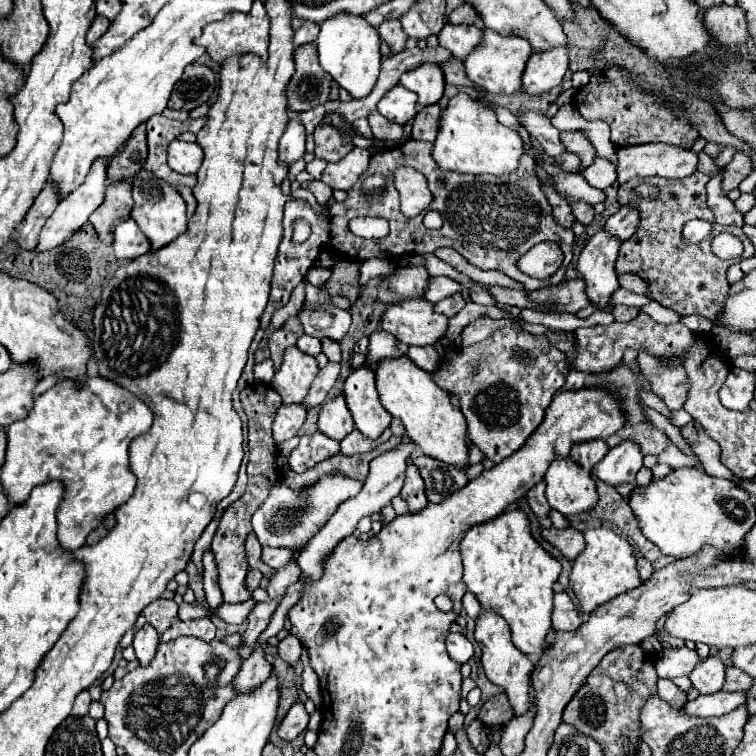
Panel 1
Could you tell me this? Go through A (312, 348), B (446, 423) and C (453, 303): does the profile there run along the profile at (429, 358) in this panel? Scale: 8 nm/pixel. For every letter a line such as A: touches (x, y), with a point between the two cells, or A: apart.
A: apart
B: touches (417, 366)
C: apart

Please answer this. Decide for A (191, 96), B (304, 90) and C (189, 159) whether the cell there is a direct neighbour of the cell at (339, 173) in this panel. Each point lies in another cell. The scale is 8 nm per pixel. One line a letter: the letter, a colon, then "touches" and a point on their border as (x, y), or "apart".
A: apart
B: apart
C: apart

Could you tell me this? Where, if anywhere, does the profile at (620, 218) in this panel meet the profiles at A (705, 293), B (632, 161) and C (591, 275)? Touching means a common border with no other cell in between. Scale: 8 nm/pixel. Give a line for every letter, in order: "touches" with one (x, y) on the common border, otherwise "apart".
A: touches (638, 220)
B: apart
C: touches (612, 235)

